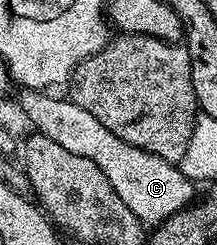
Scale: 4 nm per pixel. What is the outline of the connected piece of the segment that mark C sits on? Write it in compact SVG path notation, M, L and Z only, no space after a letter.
M23 89L18 92L19 107L23 115L32 123L34 130L40 135L49 137L49 141L57 141L57 145L69 149L69 153L77 153L77 157L85 157L109 177L109 185L113 185L113 193L133 209L133 213L144 225L158 225L183 207L190 207L197 195L196 184L184 177L178 166L165 161L159 155L137 149L121 137L109 133L93 113L81 109L70 97L58 99L55 93L43 89Z

